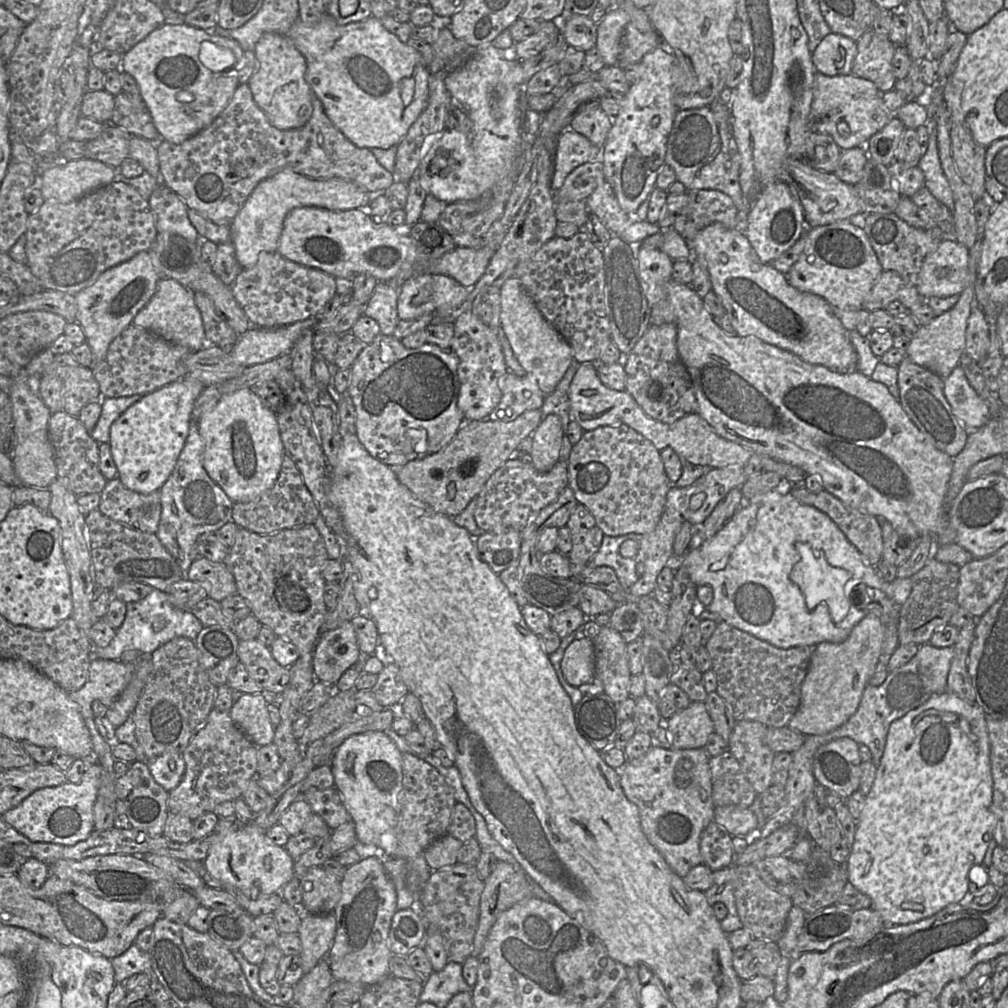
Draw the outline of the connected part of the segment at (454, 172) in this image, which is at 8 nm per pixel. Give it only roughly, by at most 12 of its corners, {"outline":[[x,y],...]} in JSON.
{"outline":[[476,48],[444,75],[471,136],[429,135],[417,176],[444,205],[516,181],[520,60]]}

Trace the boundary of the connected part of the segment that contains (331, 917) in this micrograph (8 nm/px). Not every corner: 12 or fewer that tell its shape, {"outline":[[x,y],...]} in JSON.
{"outline":[[303,913],[298,934],[304,974],[326,958],[334,913]]}

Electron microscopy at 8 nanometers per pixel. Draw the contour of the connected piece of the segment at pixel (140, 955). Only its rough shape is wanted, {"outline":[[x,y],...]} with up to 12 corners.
{"outline":[[135,943],[110,961],[115,983],[153,975],[150,952]]}

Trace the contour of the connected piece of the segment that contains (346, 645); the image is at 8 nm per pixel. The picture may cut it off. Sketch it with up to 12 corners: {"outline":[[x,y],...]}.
{"outline":[[351,621],[323,632],[316,680],[336,684],[360,654]]}

